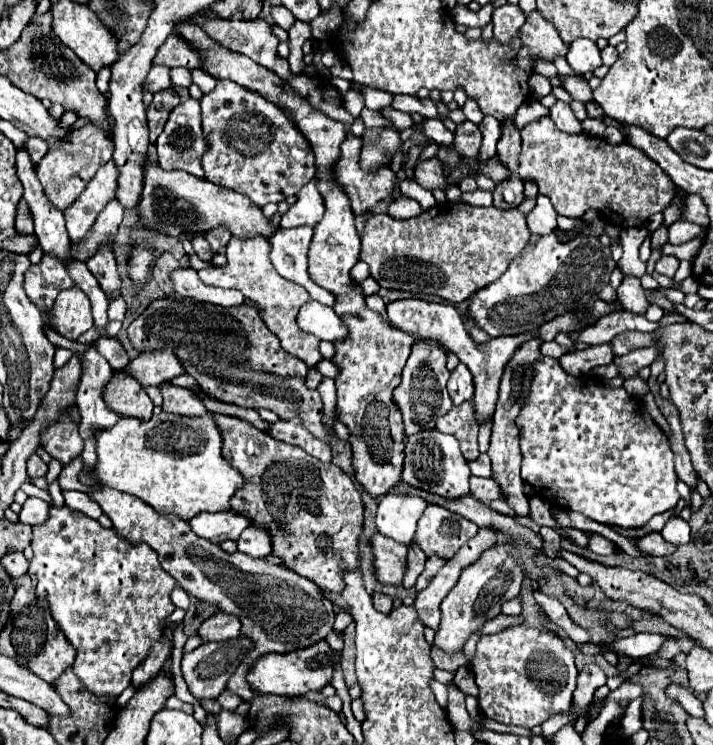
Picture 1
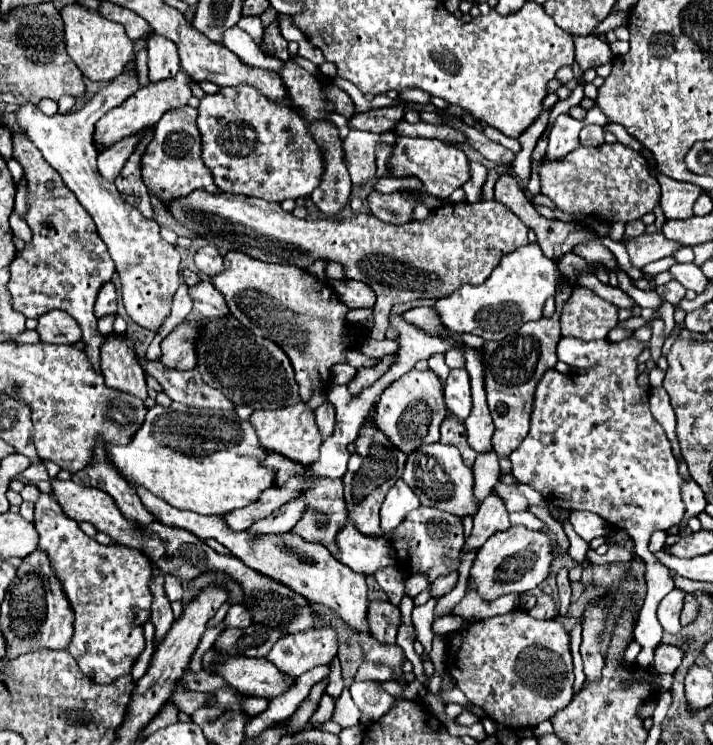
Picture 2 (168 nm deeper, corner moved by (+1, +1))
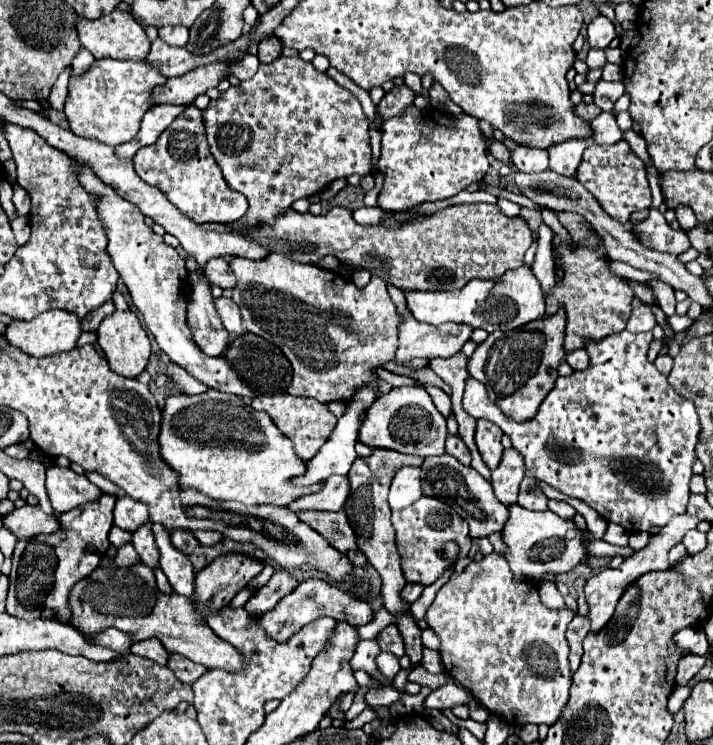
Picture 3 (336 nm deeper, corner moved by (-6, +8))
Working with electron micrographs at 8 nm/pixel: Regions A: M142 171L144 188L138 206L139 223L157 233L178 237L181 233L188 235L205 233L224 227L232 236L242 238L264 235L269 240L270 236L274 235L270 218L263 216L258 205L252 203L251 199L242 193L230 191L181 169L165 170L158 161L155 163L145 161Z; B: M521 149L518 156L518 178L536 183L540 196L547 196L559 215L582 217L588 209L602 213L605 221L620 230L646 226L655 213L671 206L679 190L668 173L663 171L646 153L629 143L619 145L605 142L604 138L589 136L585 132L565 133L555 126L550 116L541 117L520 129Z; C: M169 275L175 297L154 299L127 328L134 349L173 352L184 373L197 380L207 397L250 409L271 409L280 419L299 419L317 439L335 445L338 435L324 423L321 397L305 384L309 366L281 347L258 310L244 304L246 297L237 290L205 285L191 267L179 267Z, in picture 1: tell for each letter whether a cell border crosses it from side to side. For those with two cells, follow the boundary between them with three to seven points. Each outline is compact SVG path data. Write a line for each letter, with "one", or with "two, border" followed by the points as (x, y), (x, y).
A: one
B: one
C: two, border (175, 297), (195, 298), (222, 306), (243, 304)

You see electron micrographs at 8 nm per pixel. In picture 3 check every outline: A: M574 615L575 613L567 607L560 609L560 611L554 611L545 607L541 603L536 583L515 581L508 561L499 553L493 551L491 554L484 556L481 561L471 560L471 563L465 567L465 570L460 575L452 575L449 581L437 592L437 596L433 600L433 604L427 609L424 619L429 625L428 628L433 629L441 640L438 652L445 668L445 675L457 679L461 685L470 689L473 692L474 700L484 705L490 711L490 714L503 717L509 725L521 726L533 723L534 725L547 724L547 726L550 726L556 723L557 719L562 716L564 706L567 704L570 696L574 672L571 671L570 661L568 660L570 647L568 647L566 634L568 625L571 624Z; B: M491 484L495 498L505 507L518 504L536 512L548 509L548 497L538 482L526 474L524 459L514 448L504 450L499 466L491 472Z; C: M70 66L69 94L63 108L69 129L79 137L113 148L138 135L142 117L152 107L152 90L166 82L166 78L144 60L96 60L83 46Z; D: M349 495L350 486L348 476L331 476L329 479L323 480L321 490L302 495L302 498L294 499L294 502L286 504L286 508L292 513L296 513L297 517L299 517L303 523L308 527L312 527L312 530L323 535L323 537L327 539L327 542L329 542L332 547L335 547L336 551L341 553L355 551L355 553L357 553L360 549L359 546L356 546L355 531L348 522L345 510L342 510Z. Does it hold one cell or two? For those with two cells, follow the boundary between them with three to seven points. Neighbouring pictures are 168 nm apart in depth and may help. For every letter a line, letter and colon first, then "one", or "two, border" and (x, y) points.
A: one
B: two, border (527, 475), (519, 483), (517, 492), (518, 503)
C: two, border (96, 60), (80, 75), (71, 78)
D: two, border (341, 510), (301, 510), (296, 514)

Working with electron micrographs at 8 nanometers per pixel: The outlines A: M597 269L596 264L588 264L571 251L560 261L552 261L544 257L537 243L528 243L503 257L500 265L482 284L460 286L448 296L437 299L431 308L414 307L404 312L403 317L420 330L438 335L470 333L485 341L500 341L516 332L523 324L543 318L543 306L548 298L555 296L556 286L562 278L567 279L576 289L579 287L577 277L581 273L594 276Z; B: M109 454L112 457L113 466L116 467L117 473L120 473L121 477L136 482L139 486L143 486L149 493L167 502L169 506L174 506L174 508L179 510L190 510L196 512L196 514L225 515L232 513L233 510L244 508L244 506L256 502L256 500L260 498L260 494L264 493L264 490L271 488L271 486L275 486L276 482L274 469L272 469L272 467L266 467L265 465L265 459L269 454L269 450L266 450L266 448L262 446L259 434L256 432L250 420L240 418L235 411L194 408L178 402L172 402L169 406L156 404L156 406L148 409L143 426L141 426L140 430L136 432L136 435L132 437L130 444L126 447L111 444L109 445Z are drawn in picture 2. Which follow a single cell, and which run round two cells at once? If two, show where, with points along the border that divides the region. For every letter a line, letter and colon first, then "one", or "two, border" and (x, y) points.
A: two, border (431, 308), (440, 323), (449, 332)
B: one

